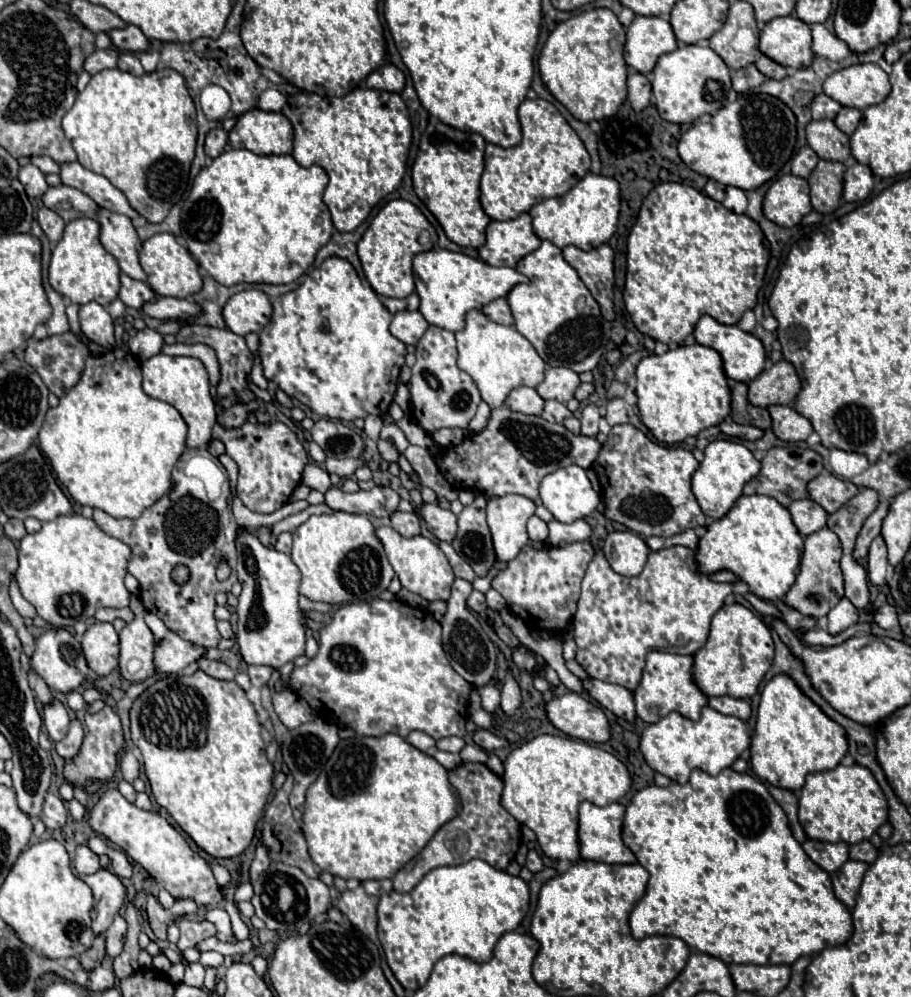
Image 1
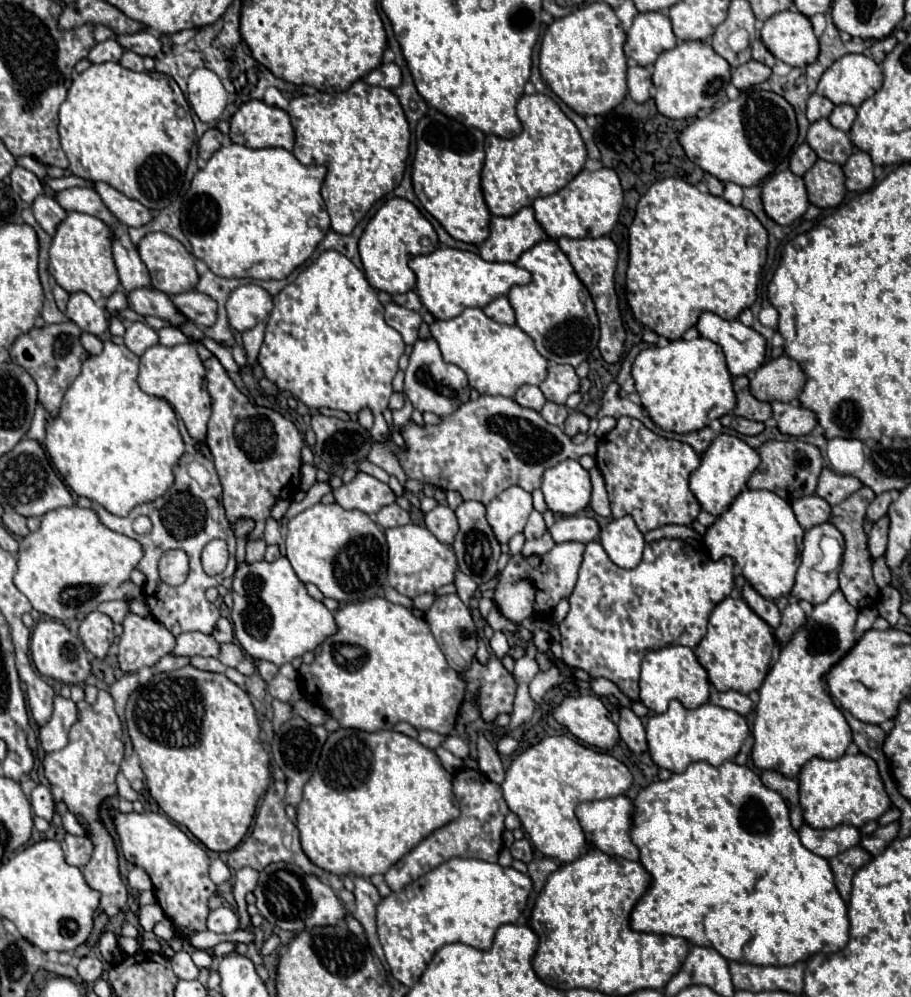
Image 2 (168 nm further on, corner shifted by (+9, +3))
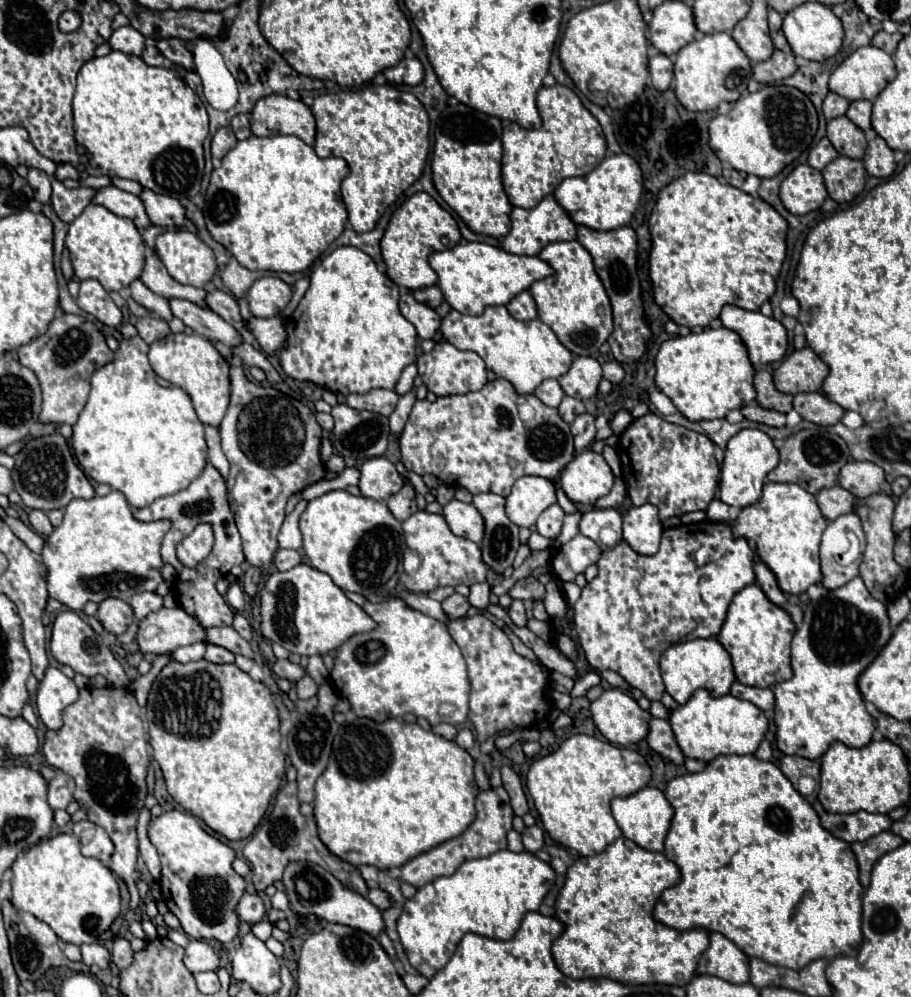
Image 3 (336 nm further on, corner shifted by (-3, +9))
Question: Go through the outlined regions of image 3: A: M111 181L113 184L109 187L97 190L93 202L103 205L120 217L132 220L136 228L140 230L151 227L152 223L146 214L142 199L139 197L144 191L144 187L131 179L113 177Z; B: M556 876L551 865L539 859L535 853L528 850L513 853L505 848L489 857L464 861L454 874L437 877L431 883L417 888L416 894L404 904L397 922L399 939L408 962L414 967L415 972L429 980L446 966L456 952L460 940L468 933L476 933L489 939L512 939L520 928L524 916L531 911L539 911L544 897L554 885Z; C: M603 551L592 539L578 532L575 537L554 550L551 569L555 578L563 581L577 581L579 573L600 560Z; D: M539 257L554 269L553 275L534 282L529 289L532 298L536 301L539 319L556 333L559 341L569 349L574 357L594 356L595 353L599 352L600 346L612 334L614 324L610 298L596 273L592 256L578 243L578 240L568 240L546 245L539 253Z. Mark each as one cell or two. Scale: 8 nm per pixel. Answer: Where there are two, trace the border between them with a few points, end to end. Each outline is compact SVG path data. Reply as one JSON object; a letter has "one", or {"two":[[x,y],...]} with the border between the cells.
{"A":{"two":[[112,184],[125,190],[138,196]]},"B":"one","C":"one","D":"one"}

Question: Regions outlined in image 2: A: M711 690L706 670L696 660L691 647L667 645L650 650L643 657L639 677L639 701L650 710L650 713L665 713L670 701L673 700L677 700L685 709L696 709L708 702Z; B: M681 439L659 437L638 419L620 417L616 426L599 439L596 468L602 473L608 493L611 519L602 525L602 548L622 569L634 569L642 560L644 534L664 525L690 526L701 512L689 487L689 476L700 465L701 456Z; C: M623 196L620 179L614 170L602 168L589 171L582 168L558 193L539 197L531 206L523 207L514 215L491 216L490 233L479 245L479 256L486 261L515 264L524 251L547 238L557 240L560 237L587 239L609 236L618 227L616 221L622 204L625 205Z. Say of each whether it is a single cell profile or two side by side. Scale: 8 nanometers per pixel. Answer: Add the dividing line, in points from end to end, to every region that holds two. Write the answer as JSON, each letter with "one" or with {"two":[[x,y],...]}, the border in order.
{"A":"one","B":{"two":[[611,518],[627,514],[643,534]]},"C":{"two":[[531,205],[536,222],[548,237]]}}

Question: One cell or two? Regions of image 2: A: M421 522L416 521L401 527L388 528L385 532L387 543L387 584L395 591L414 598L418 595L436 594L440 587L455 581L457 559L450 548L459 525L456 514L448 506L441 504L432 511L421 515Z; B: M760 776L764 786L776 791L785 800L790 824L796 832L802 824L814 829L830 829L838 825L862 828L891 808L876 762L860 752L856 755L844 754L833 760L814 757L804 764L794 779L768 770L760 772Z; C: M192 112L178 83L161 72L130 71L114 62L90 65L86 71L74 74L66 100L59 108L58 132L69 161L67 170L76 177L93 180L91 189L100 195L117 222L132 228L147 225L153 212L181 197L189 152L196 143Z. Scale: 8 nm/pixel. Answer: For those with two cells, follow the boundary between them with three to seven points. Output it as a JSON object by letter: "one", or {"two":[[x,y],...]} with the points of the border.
{"A":{"two":[[420,522],[438,539],[449,545]]},"B":{"two":[[797,778],[799,807],[805,823]]},"C":{"two":[[93,181],[103,180],[111,184],[130,198],[139,201],[152,212]]}}

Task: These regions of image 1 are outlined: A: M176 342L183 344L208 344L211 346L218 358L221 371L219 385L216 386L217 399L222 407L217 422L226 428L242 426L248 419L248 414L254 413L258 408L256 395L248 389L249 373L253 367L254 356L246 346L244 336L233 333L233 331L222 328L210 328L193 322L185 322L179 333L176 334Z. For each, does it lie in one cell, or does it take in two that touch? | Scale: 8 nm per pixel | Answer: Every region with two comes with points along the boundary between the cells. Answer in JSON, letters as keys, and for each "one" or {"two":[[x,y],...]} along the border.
{"A":"one"}

